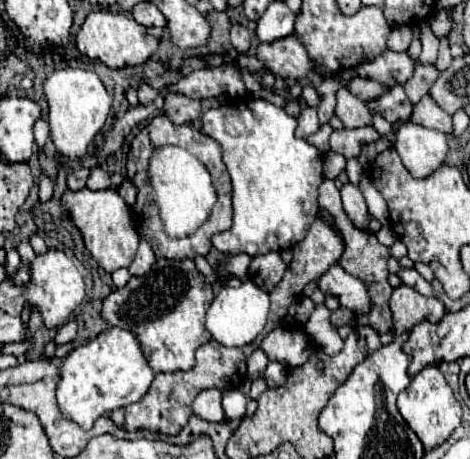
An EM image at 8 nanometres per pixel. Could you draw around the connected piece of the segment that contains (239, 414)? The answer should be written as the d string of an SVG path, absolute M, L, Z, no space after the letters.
M231 388L227 392L227 396L223 398L223 410L225 410L225 418L227 420L235 420L235 418L243 418L245 416L245 396L237 390Z

